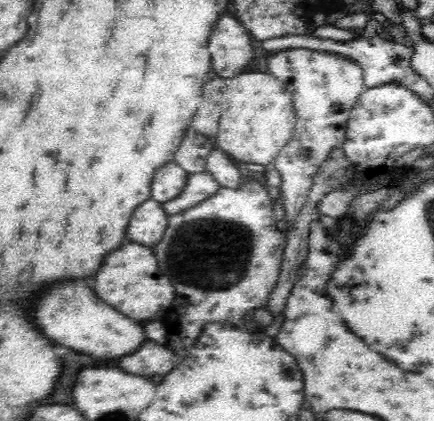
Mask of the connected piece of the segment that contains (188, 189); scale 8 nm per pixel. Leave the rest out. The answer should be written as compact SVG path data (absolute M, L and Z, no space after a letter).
M209 173L191 174L182 192L163 202L162 206L169 215L176 214L210 198L220 187L221 184Z

